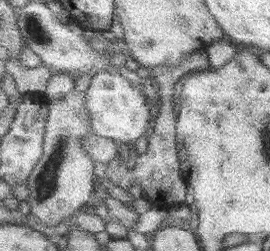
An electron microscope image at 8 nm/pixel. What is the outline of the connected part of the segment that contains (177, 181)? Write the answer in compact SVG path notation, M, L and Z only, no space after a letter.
M163 66L162 68L154 68L151 71L152 78L157 86L157 82L161 84L161 108L158 117L155 118L153 132L148 136L148 145L146 152L137 156L135 164L127 164L119 155L116 160L108 164L106 176L115 185L125 190L129 186L133 186L133 181L138 183L143 195L146 196L155 206L164 207L167 204L175 204L175 202L184 202L187 200L187 181L182 175L180 167L180 152L177 148L178 132L178 115L173 110L172 96L175 94L175 80L185 76L185 70L179 70L175 67Z

